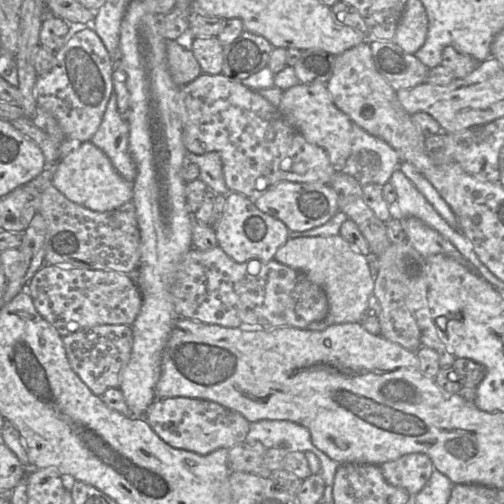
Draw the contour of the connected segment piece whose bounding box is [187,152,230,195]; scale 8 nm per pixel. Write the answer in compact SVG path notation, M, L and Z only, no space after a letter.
M188 152L187 160L198 166L198 179L207 185L210 192L222 195L227 195L230 192L224 180L222 161L218 152L209 152L203 155Z

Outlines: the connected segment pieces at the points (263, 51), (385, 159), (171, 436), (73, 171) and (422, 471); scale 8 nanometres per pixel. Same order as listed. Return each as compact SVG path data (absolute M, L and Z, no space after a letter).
M244 31L223 48L221 74L241 81L267 67L274 46L263 36Z
M351 122L351 152L341 168L362 186L389 182L401 164L397 152L384 140L375 137Z
M188 397L155 399L144 415L155 433L173 448L207 455L219 448L231 449L245 442L250 422L240 413L216 402Z
M85 141L85 142L75 142L75 146L68 146L67 148L73 148L70 152L65 154L60 160L57 161L55 164L55 172L52 177L52 185L59 191L61 192L67 199L70 201L84 207L87 209L90 209L92 211L96 212L105 212L105 211L111 211L113 209L116 209L123 204L131 201L132 202L132 197L133 197L133 183L130 183L126 181L113 167L111 161L109 158L106 156L106 154L97 146L95 146L91 141Z
M413 453L380 465L380 470L390 485L415 496L427 484L434 467L427 455Z

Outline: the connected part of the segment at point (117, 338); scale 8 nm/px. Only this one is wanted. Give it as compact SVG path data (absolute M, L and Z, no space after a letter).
M98 325L62 337L71 368L97 396L109 388L119 388L122 372L129 360L132 329L129 325Z

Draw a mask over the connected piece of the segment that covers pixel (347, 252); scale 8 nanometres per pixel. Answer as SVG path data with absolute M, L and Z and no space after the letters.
M340 235L289 238L278 248L274 259L304 273L326 295L328 302L327 316L321 321L310 323L306 329L323 331L334 324L360 322L367 307L368 299L374 290L369 257L359 253Z

